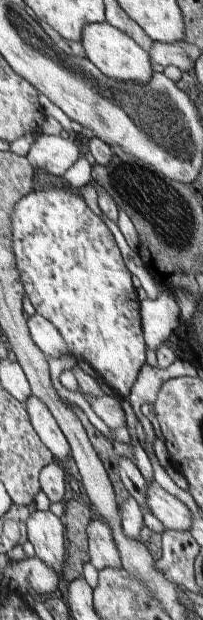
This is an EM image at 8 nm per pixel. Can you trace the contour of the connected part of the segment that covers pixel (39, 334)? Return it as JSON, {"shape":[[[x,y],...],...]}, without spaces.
{"shape":[[[37,313],[28,318],[28,330],[37,347],[49,357],[71,355],[68,345],[60,331],[48,319]]]}

